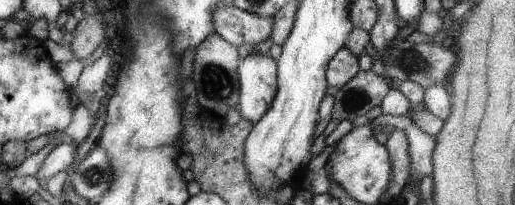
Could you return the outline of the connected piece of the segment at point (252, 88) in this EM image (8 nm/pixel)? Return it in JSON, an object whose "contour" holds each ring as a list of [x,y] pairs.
{"contour":[[[252,51],[237,69],[239,92],[236,105],[243,120],[256,123],[270,107],[277,88],[275,60]]]}

